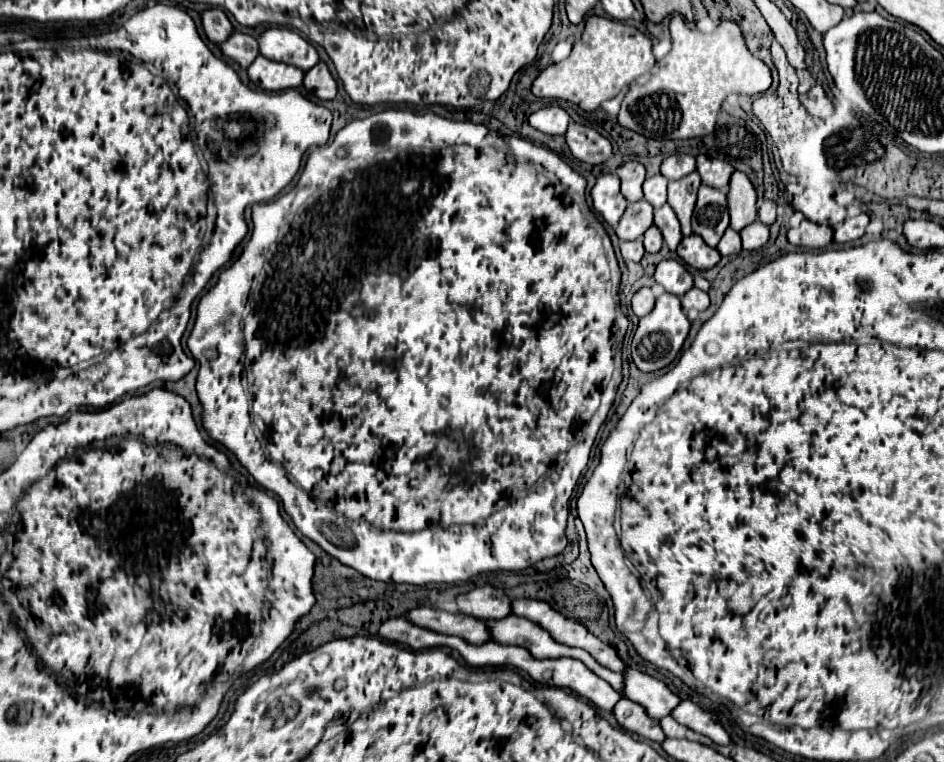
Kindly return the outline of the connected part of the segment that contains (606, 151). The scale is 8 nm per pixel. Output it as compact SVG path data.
M570 122L564 138L566 138L570 152L582 162L602 164L612 156L612 144L588 126Z

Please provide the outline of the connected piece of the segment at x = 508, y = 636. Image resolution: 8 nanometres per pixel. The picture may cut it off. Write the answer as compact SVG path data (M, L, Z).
M510 614L508 618L500 618L500 620L486 620L488 624L488 634L496 640L496 642L504 642L504 644L514 644L514 646L524 646L534 658L562 658L562 656L568 656L568 658L576 658L580 662L584 662L596 676L600 676L602 680L606 680L608 684L612 684L616 690L620 690L622 686L622 674L618 672L612 672L604 666L600 666L594 658L590 658L588 652L584 652L582 648L568 648L564 644L558 644L556 640L548 638L548 632L542 630L540 626L536 626L534 622L528 622L526 618L520 618L520 616L514 616Z

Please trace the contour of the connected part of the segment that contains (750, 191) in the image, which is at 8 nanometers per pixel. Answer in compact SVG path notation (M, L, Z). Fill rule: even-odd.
M740 170L732 172L728 182L728 212L730 228L740 232L756 220L756 190L748 176Z

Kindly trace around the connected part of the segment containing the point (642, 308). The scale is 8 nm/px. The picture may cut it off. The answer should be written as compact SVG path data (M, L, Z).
M640 288L632 298L632 310L638 318L646 316L654 308L654 294L650 288Z

